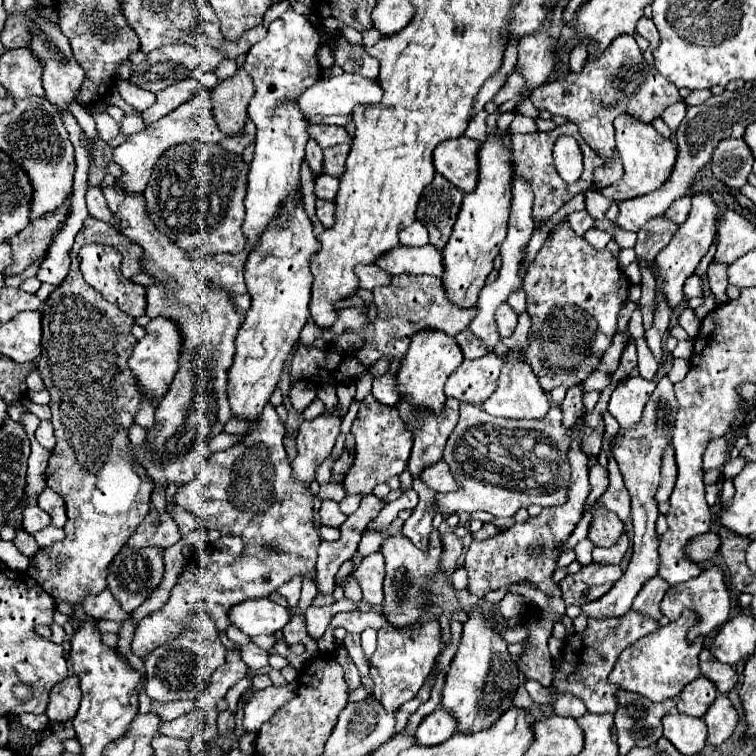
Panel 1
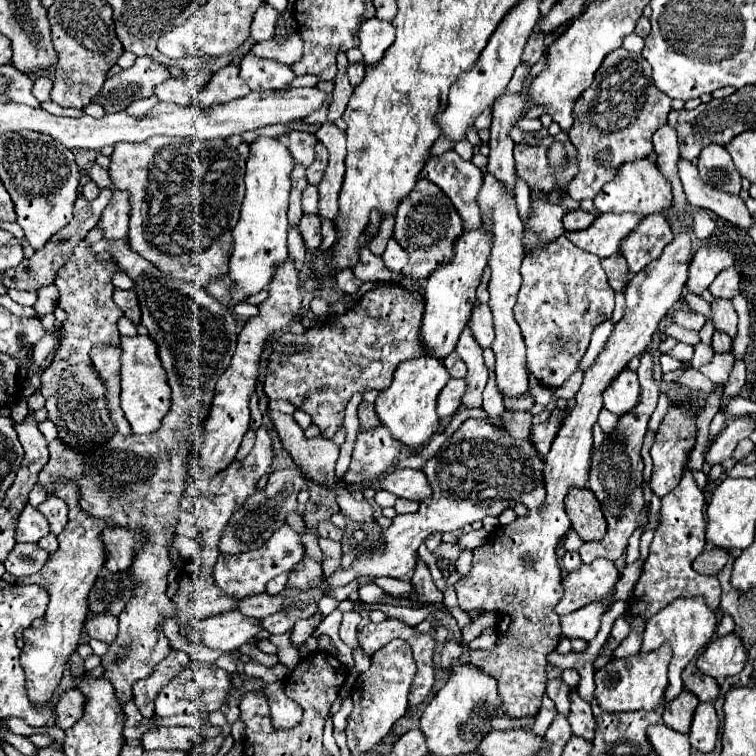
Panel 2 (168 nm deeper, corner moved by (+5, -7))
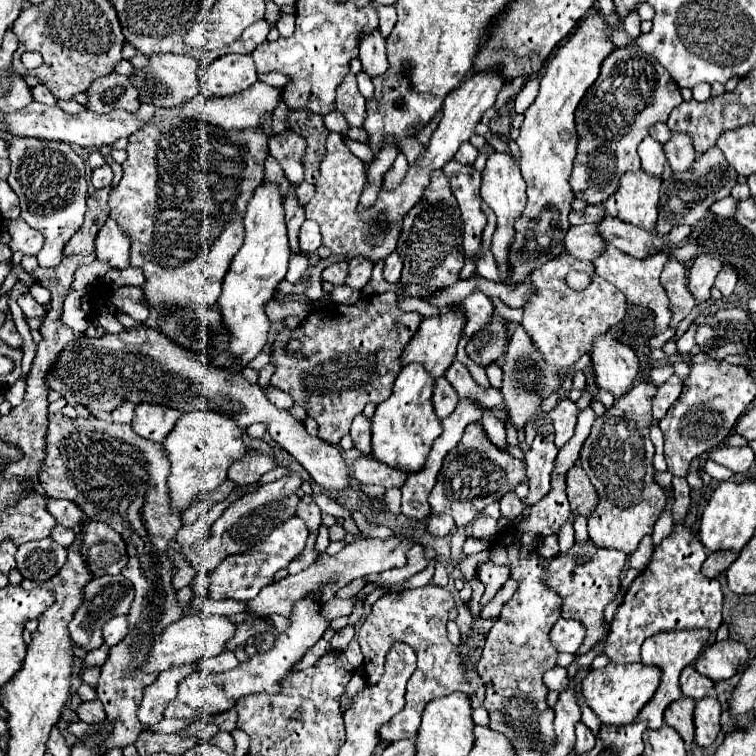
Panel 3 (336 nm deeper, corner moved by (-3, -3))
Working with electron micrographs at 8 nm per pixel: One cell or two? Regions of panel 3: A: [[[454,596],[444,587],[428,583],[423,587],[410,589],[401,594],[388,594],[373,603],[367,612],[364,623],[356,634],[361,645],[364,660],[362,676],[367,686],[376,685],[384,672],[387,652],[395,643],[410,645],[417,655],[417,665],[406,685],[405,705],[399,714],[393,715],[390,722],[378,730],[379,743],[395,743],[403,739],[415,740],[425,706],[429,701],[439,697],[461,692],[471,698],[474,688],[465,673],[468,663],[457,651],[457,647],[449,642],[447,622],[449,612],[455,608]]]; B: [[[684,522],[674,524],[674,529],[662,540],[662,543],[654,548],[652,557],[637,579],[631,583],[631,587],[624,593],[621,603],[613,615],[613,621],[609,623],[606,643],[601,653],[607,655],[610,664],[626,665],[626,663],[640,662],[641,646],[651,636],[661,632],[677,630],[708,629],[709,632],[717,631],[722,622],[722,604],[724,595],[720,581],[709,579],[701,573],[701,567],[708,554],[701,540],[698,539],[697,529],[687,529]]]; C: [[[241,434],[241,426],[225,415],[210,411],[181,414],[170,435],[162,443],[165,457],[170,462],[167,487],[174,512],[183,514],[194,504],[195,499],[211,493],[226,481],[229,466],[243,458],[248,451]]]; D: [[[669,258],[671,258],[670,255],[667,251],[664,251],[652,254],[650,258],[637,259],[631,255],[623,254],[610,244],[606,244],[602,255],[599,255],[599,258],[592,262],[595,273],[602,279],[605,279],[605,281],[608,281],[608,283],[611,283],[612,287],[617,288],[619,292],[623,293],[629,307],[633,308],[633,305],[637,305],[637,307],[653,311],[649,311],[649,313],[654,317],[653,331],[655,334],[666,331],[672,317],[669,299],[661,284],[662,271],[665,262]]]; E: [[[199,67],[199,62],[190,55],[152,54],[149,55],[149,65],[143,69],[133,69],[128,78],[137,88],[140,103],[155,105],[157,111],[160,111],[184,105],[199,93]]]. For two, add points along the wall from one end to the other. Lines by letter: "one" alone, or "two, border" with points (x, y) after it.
A: one
B: one
C: one
D: one
E: one

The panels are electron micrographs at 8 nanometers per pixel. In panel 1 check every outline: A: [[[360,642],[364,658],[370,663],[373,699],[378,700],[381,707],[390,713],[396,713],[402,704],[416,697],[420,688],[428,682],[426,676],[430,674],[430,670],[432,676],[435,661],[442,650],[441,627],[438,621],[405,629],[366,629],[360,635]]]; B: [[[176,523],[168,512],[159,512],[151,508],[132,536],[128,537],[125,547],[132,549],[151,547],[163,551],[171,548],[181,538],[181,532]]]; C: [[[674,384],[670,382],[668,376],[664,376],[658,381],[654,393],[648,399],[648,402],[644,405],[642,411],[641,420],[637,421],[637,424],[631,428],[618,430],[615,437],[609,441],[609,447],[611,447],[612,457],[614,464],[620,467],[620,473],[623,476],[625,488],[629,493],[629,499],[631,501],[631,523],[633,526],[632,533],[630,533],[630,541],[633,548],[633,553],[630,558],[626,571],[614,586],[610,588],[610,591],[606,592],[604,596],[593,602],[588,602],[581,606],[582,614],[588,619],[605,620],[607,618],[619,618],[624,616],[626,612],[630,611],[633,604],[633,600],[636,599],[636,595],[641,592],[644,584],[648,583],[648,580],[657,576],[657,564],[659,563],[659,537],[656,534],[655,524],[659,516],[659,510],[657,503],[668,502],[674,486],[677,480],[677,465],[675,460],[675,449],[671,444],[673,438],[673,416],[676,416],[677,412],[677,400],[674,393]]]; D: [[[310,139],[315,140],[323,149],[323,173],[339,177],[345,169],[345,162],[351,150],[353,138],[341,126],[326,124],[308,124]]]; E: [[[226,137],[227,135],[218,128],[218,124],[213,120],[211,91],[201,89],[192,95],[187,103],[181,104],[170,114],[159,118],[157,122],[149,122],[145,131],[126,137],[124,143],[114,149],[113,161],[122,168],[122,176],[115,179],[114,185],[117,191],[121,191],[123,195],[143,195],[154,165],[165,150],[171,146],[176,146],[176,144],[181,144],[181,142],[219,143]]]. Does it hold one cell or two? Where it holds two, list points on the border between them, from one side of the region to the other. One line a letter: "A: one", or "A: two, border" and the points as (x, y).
A: two, border (377, 630), (376, 644), (369, 660)
B: one
C: two, border (670, 444), (663, 450), (661, 456), (660, 481), (654, 495), (654, 499), (657, 502)
D: two, border (350, 143), (342, 142), (323, 149)
E: one

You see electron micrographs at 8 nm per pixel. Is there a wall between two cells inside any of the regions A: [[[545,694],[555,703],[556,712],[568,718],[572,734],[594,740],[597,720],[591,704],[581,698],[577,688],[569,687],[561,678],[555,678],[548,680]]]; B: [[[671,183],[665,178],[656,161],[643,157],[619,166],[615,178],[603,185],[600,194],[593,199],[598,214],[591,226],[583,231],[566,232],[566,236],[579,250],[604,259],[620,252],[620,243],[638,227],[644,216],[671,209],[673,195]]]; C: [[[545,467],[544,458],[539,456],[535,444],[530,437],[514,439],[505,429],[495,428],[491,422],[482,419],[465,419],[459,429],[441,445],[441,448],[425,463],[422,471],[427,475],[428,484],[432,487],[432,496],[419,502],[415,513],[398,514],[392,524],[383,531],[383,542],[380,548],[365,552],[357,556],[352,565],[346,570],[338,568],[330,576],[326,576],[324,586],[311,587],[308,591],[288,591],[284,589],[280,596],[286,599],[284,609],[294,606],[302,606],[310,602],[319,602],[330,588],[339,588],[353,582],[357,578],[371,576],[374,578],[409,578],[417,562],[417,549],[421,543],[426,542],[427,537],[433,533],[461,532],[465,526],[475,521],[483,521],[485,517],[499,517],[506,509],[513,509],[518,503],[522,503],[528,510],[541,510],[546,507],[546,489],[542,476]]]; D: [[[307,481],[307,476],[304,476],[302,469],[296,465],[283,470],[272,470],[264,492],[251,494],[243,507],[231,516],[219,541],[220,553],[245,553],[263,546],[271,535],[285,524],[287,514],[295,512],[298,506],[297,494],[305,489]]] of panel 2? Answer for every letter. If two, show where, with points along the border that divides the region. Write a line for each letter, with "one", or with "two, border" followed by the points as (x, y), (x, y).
A: two, border (572, 688), (568, 695), (568, 717)
B: two, border (598, 214), (603, 212), (621, 213), (631, 211), (644, 215)
C: one
D: one

